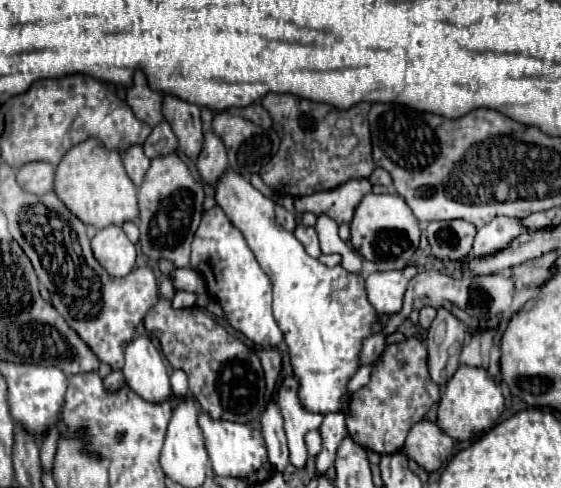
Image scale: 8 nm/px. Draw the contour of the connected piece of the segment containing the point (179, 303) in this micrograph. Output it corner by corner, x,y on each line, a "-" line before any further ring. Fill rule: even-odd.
177,291
171,300
174,309
182,309
195,306
197,295
194,293

